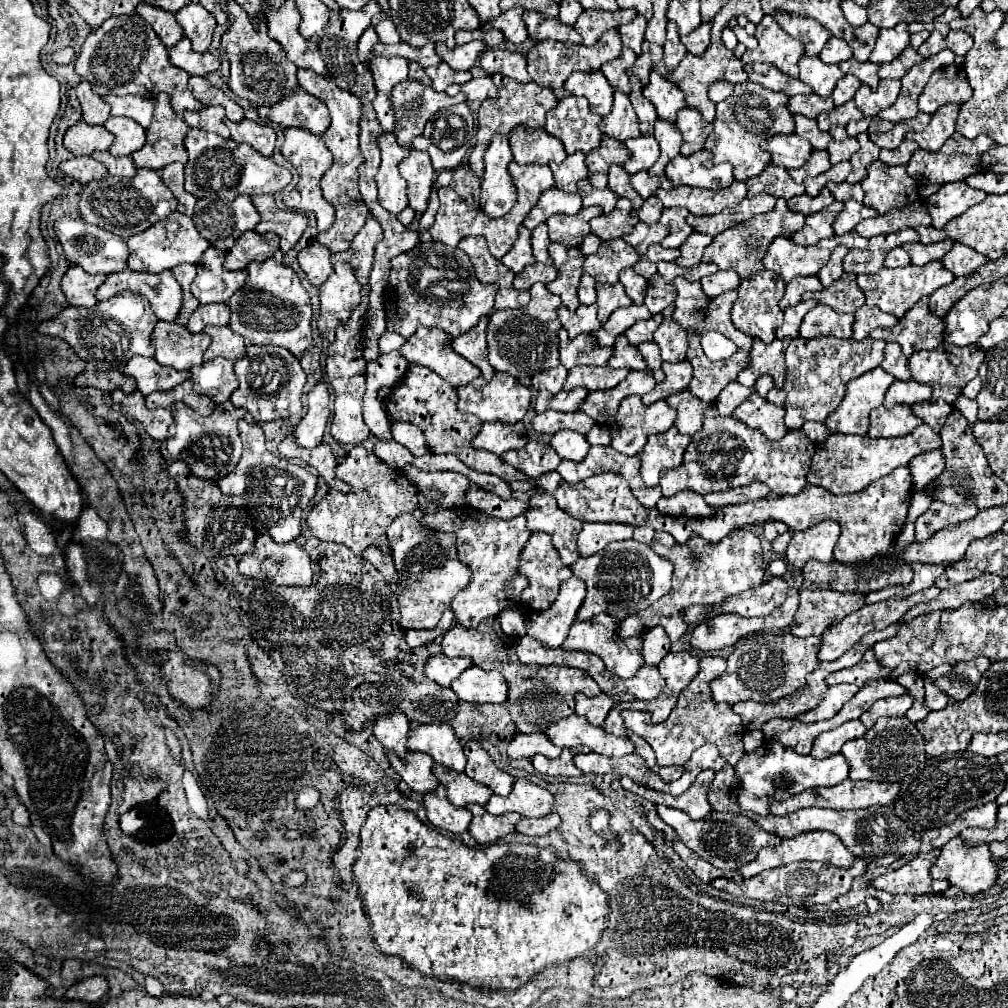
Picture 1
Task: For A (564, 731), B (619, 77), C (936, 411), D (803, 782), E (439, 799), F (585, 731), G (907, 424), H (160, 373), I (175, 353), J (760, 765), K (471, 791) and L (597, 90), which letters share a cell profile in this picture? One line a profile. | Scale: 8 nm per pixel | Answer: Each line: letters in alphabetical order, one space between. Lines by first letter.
A F
B
C
D J
E
G
H
I
K
L

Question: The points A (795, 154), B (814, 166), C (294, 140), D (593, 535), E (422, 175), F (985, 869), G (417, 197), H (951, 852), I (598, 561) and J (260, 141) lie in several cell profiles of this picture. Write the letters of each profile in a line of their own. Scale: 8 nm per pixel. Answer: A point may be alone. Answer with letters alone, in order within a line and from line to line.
A
B
C
D
E G
F H
I
J

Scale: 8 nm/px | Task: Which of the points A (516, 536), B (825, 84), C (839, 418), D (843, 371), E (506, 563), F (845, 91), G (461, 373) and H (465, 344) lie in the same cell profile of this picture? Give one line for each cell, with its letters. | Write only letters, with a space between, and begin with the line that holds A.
A E
B
C
D
F
G
H

